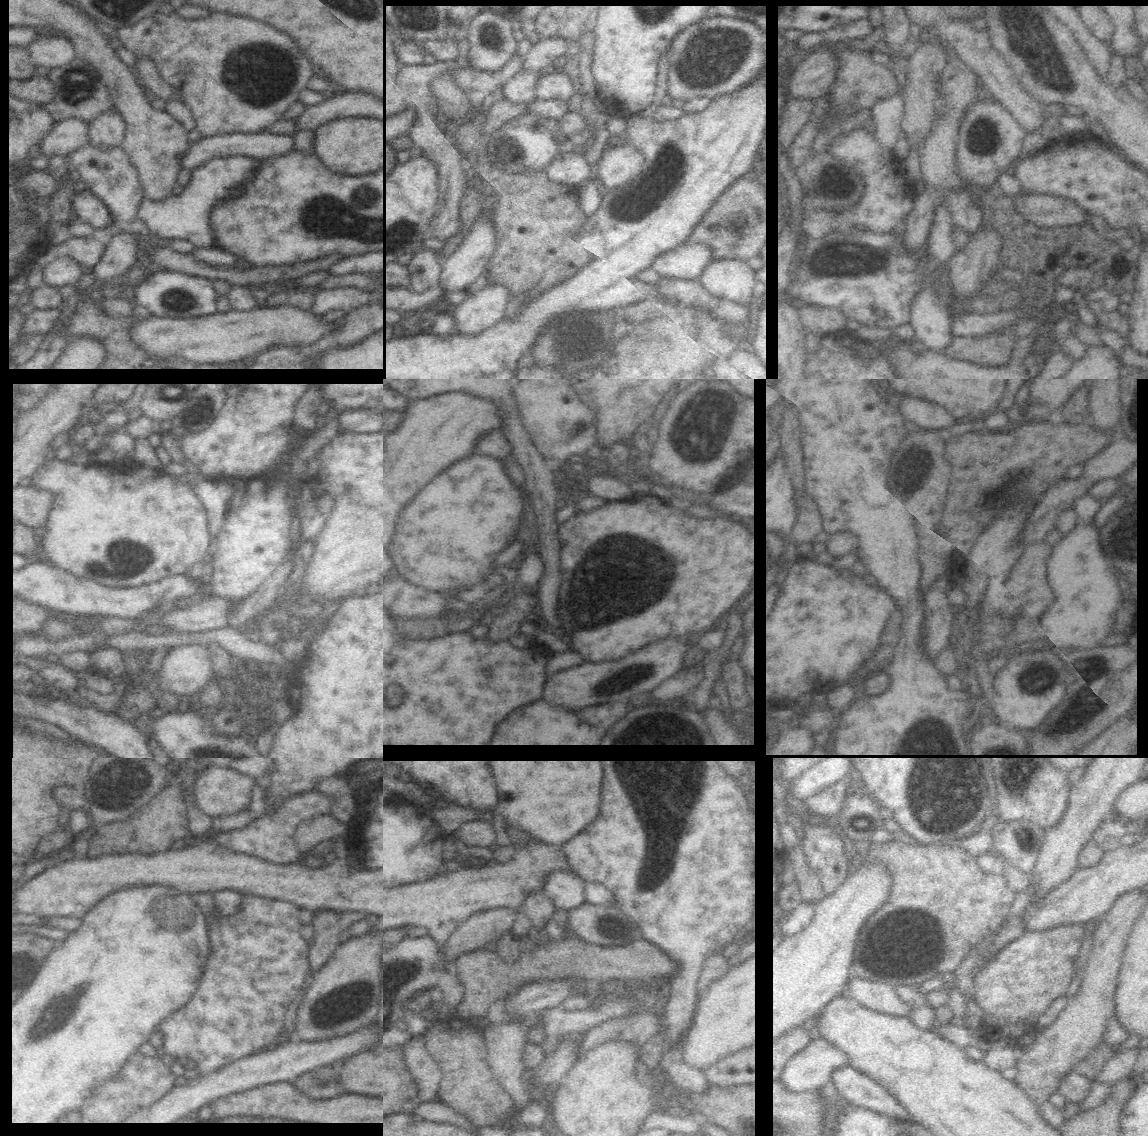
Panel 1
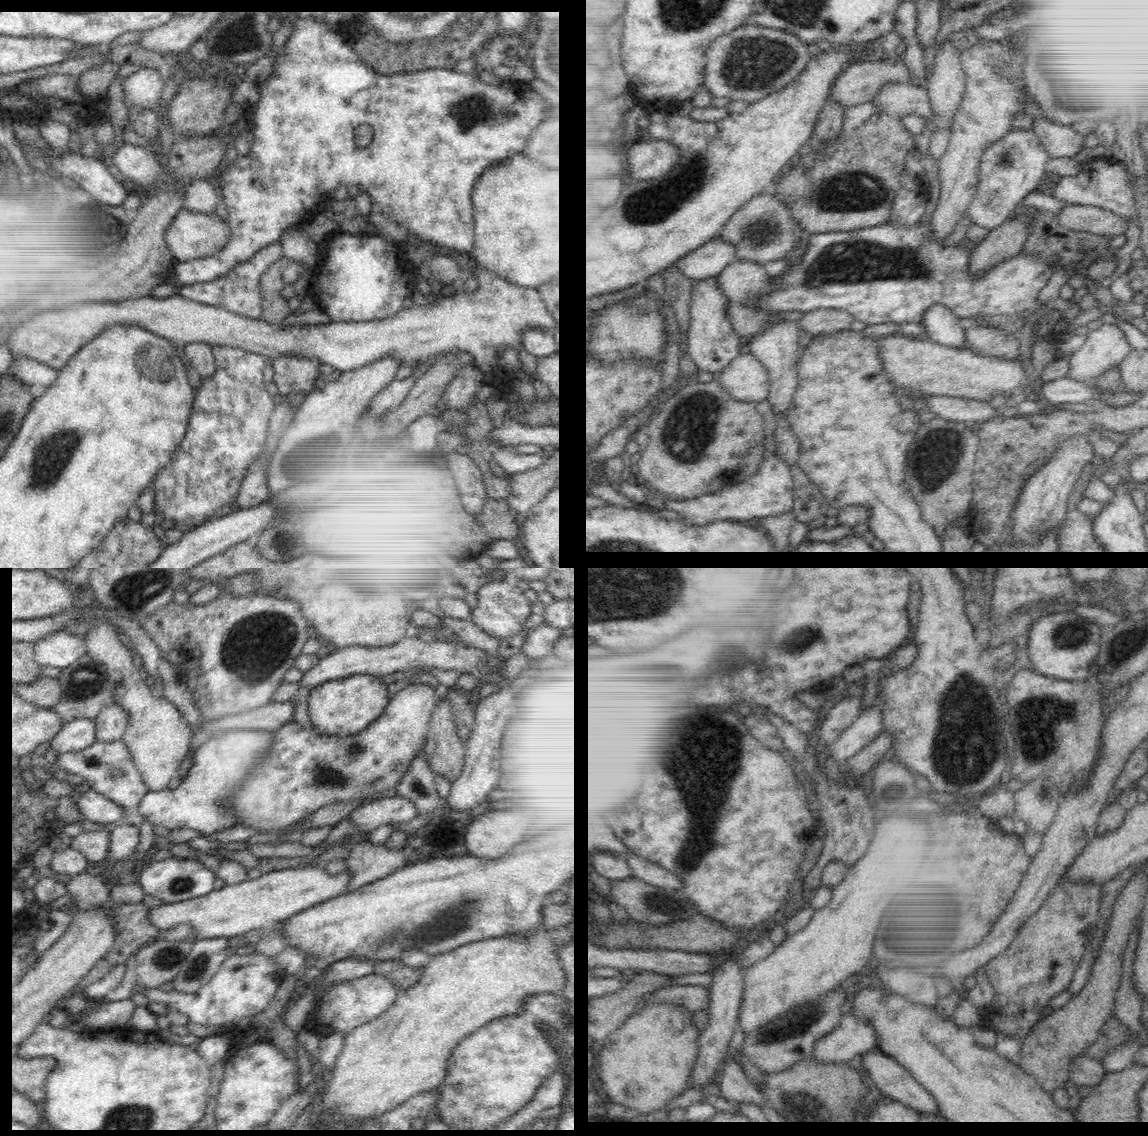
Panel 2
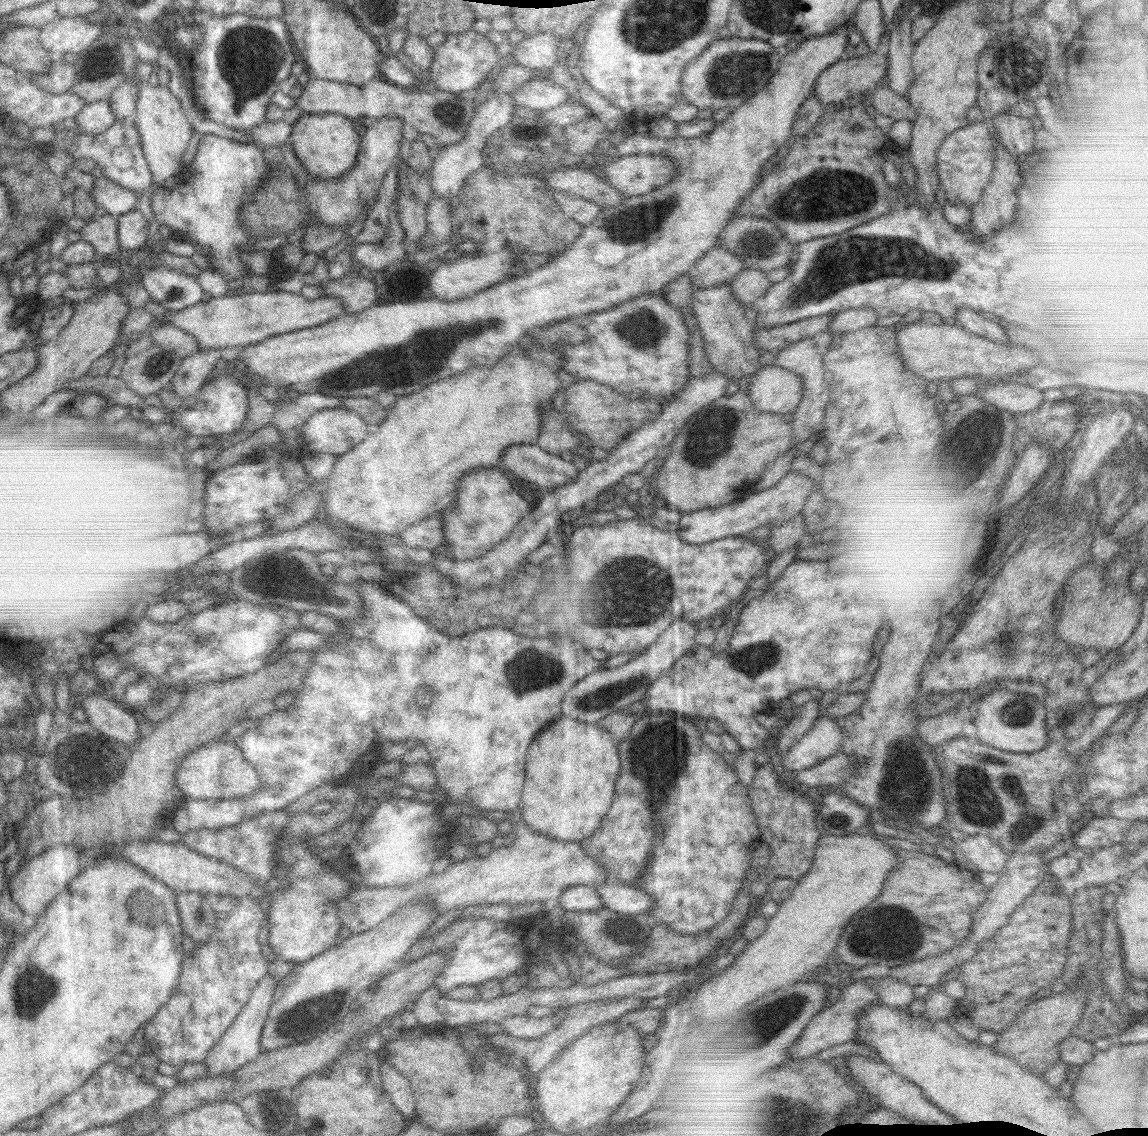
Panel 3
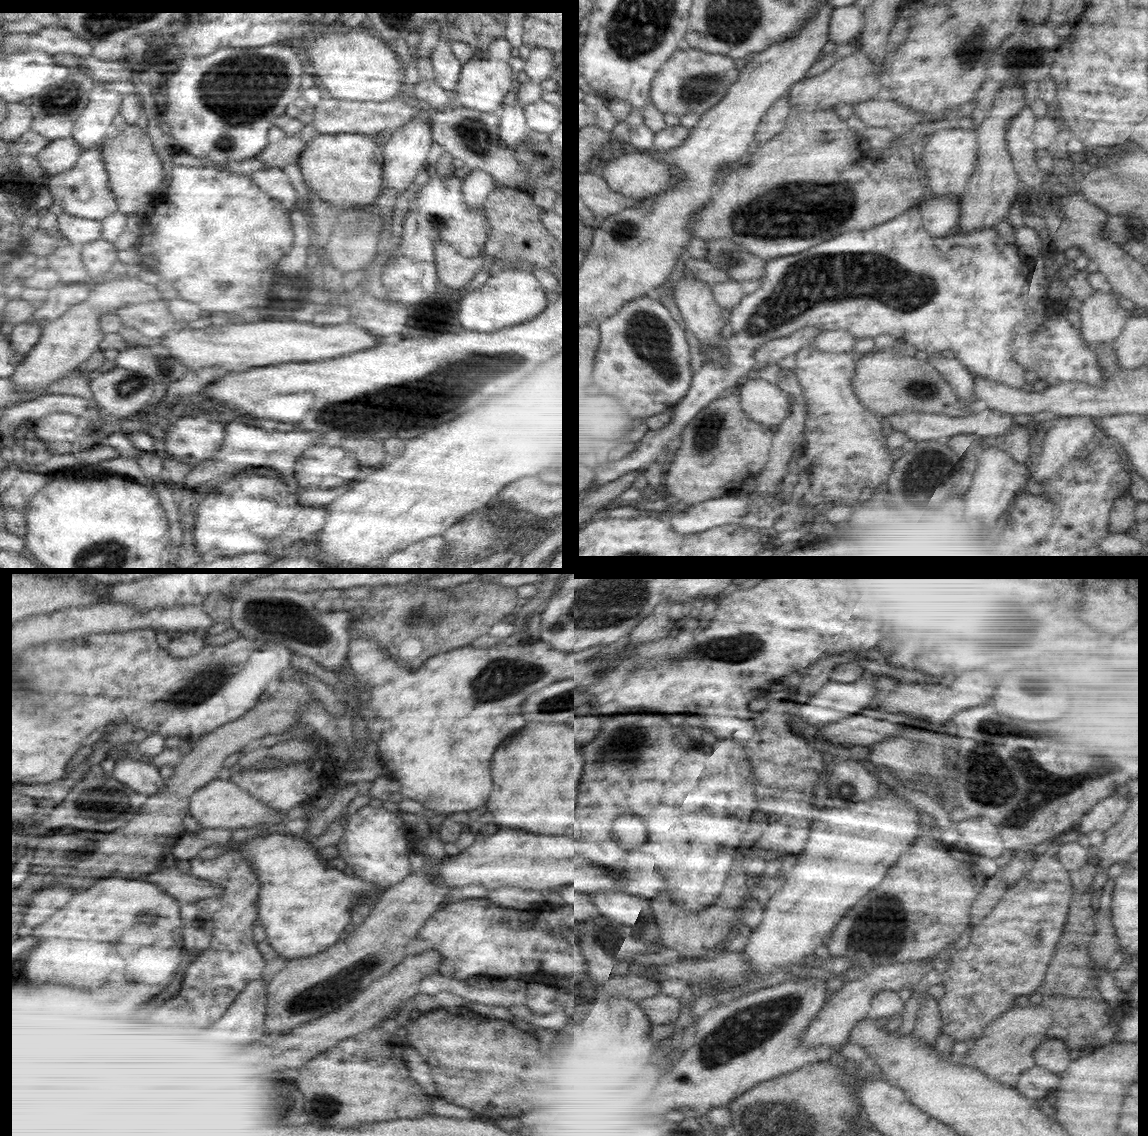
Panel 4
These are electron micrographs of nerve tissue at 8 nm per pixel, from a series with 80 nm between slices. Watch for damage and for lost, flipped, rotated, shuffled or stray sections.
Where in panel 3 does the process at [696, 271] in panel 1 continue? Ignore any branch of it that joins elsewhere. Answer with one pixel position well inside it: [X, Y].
[718, 267]

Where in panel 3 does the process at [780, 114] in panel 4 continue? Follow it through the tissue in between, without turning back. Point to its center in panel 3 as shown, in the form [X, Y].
[808, 116]

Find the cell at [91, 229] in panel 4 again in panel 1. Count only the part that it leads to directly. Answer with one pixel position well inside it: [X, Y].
[90, 209]

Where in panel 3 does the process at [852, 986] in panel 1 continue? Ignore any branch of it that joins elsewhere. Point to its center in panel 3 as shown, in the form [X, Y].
[897, 994]

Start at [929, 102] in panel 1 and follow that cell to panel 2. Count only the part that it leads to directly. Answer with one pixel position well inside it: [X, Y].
[947, 86]

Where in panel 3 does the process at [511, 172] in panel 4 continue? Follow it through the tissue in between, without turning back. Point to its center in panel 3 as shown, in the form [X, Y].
[443, 116]

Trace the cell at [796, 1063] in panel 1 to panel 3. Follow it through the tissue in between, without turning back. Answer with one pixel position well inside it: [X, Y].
[837, 1024]

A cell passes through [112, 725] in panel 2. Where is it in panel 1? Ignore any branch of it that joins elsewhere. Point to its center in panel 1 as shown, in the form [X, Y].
[108, 129]

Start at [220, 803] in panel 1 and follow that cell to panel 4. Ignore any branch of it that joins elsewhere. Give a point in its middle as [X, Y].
[219, 804]

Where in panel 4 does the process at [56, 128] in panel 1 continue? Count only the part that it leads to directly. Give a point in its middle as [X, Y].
[59, 155]

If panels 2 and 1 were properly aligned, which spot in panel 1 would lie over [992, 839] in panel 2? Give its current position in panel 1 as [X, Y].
[974, 875]

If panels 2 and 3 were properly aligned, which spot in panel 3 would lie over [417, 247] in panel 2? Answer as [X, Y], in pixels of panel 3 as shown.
[463, 811]

